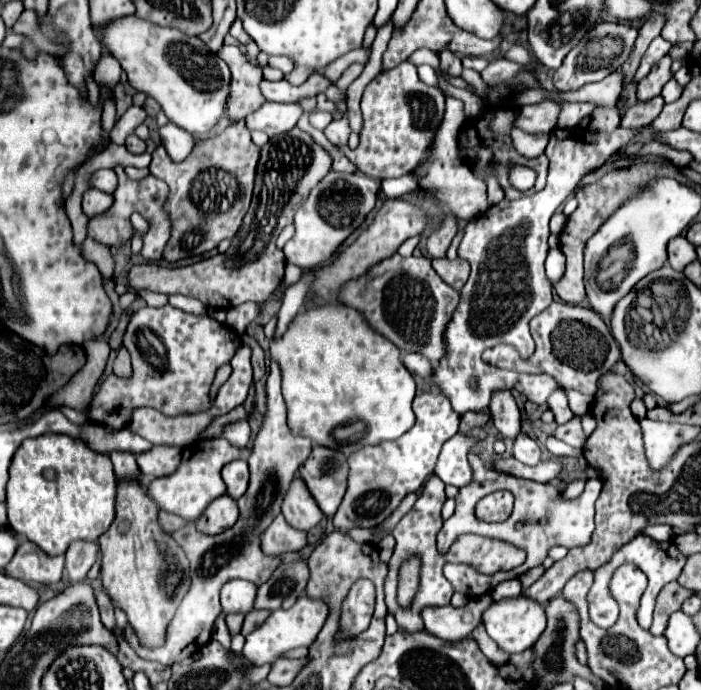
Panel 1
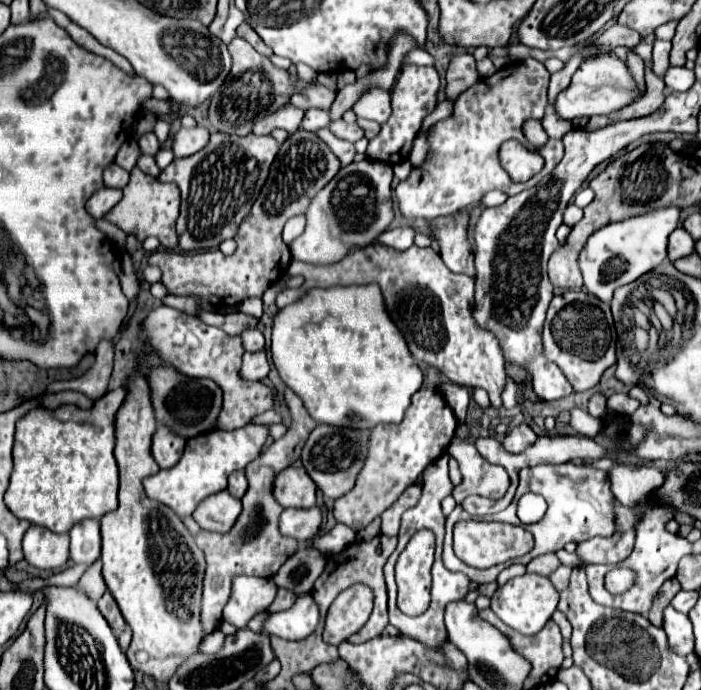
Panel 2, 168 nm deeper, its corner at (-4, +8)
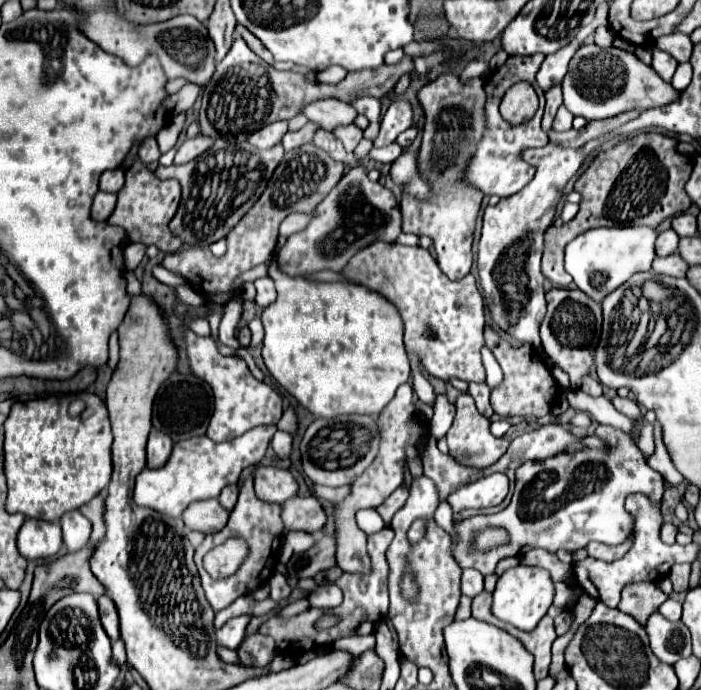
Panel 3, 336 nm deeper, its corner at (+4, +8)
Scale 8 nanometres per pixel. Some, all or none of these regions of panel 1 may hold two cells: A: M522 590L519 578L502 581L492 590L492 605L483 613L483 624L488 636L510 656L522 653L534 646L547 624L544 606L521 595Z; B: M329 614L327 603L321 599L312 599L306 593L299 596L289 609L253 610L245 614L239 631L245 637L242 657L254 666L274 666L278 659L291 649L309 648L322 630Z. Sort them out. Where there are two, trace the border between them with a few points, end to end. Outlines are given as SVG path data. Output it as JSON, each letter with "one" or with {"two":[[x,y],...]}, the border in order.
{"A":{"two":[[520,594],[506,597],[493,602]]},"B":{"two":[[271,610],[267,617],[245,637]]}}

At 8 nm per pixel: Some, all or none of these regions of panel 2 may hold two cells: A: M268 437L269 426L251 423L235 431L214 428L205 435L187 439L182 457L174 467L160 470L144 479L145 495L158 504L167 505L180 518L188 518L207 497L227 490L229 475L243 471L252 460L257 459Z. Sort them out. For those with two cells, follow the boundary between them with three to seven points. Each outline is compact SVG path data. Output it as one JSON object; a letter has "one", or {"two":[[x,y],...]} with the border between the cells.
{"A":"one"}

